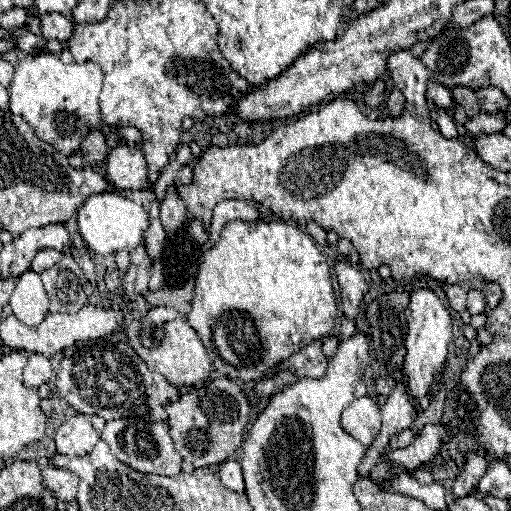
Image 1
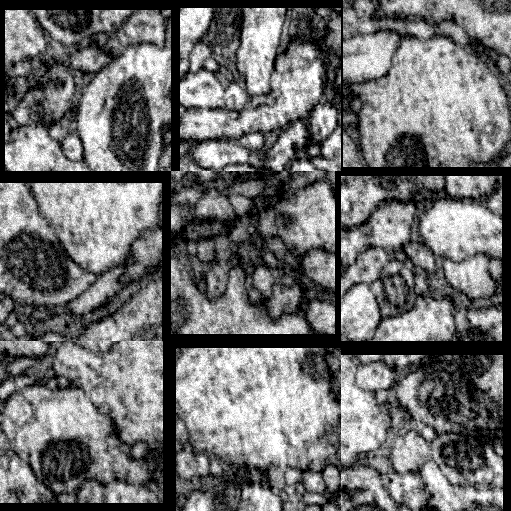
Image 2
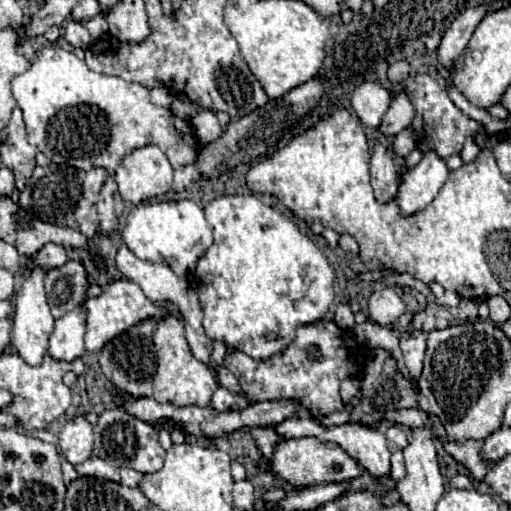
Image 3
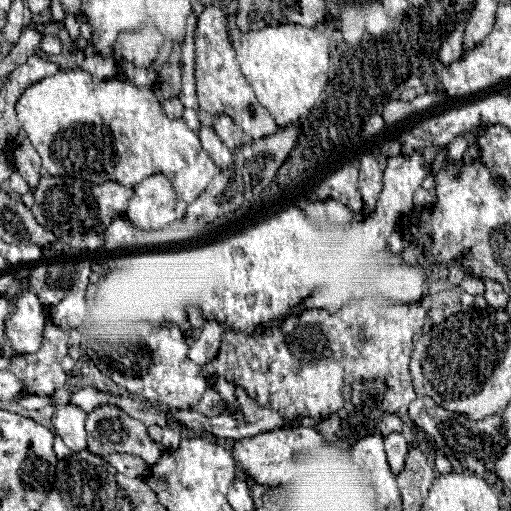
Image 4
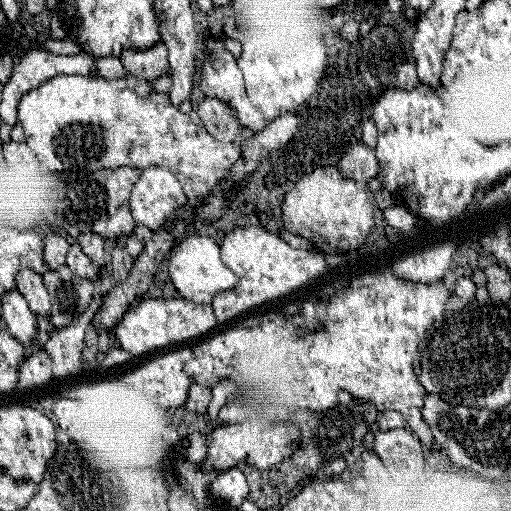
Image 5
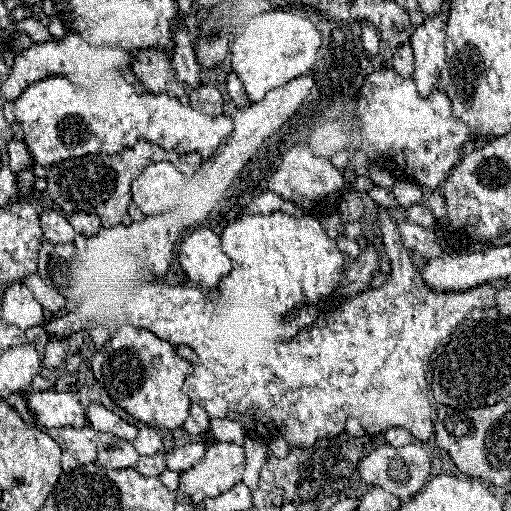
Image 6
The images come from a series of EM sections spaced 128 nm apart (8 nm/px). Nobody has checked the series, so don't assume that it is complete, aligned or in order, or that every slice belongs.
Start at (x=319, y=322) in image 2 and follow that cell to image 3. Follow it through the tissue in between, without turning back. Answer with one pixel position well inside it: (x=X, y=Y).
(x=509, y=160)

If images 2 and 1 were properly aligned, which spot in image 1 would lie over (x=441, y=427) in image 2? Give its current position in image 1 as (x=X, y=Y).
(x=109, y=413)

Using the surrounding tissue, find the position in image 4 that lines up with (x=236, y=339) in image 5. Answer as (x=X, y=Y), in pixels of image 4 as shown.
(x=238, y=351)

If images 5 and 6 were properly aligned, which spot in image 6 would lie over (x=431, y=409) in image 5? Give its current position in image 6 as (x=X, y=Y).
(x=434, y=420)

